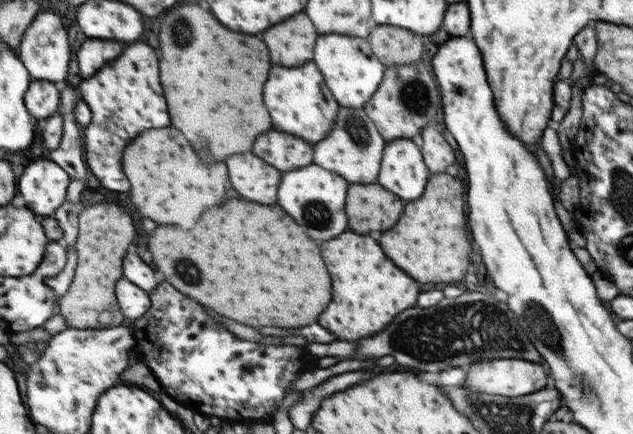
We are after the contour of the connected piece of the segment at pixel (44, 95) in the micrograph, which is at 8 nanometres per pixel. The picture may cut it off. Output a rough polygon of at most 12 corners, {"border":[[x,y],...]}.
{"border":[[33,79],[26,105],[35,118],[61,110],[62,88]]}

